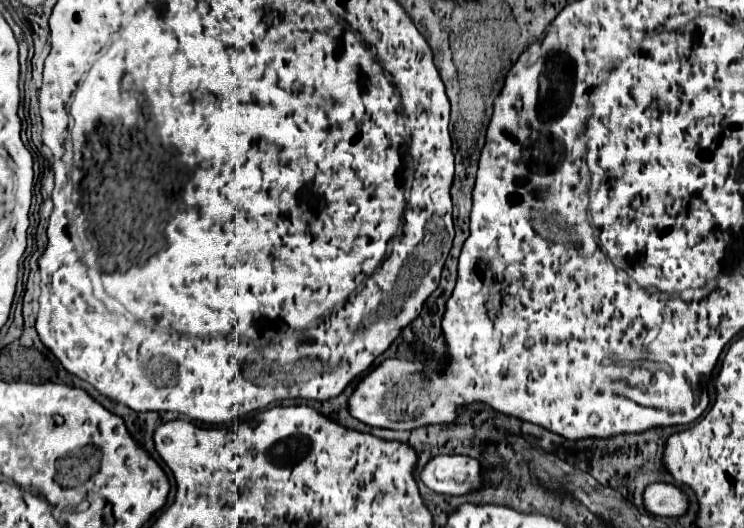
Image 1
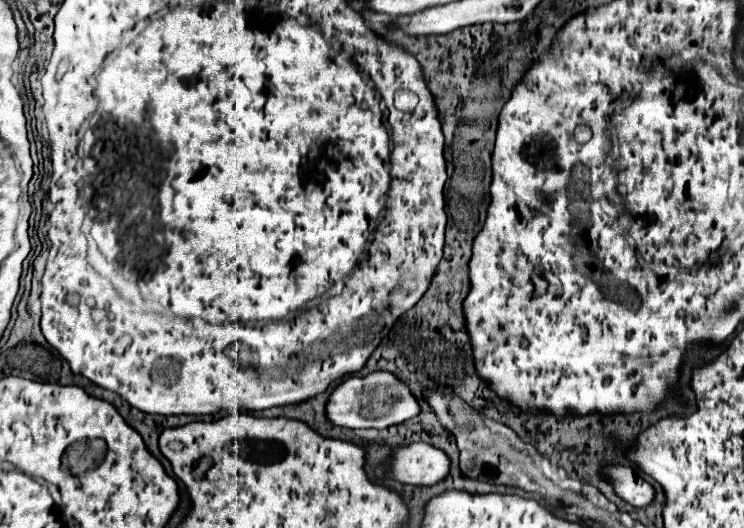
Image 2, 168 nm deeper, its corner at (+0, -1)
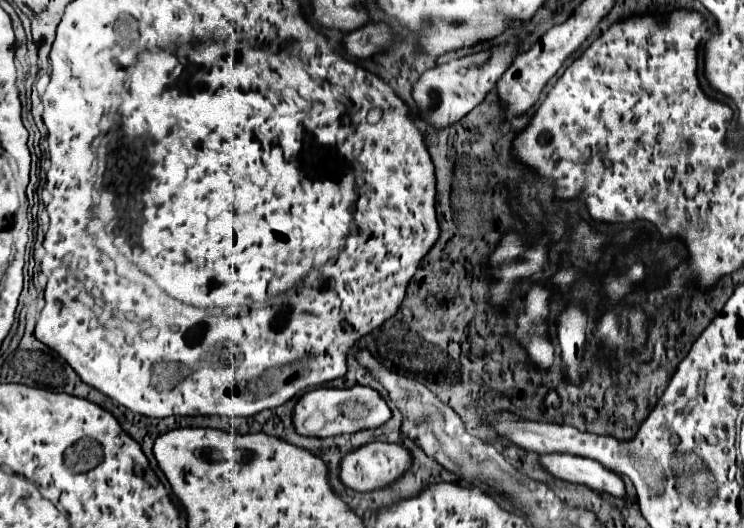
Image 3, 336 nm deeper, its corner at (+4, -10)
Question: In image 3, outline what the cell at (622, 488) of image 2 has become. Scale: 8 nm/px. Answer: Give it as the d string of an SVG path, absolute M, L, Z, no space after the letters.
M538 454L538 464L554 478L586 484L596 492L608 492L618 498L626 494L624 482L596 460L580 458L574 454Z

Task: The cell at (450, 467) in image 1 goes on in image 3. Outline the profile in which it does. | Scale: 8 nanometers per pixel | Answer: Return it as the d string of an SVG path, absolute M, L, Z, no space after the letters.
M370 442L364 444L352 452L348 452L340 460L340 480L356 490L356 492L370 492L376 488L382 488L386 484L392 484L398 476L402 476L410 466L410 452L400 444L386 444L386 442Z

